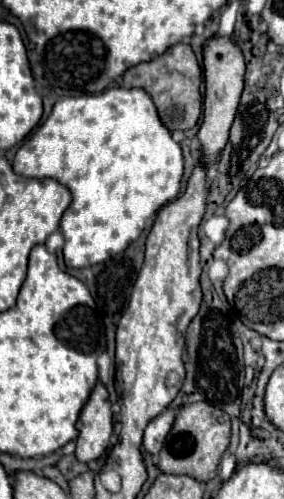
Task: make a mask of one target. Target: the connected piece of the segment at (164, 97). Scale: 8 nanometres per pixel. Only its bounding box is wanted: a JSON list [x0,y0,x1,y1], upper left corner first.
[124,44,202,132]

